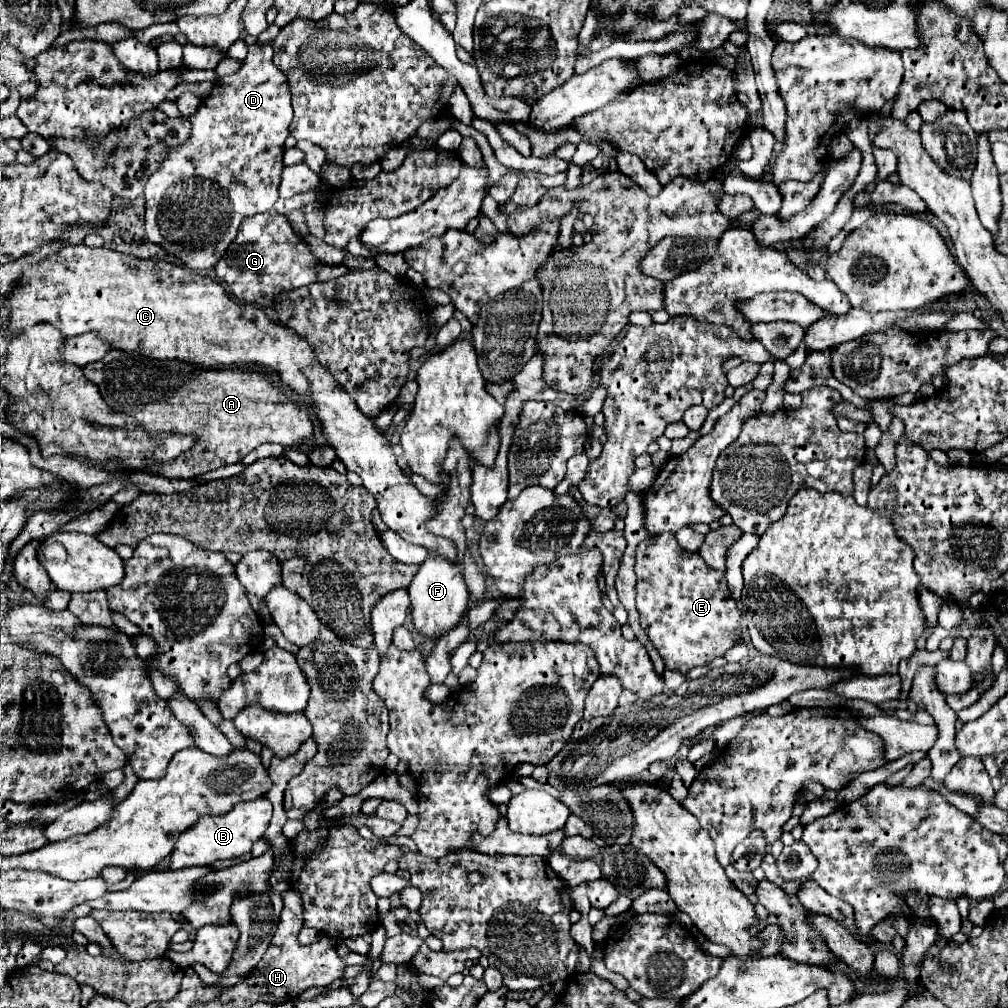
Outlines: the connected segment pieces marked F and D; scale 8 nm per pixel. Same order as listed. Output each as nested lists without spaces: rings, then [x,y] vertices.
[[[428,554],[426,562],[420,564],[420,570],[408,588],[412,600],[412,622],[418,634],[442,636],[460,624],[468,606],[468,590],[460,572],[462,572],[460,564],[450,564],[440,556]]]
[[[274,40],[248,46],[248,56],[234,76],[218,80],[212,94],[202,100],[198,112],[190,118],[192,134],[186,144],[168,148],[162,168],[146,184],[146,236],[150,242],[172,242],[188,250],[186,266],[190,270],[214,268],[234,242],[238,226],[246,217],[270,210],[278,200],[280,176],[284,170],[284,140],[292,122],[290,88],[284,72],[272,62]]]

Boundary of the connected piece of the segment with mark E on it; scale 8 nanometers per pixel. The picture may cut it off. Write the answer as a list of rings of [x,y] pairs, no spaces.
[[[662,532],[658,536],[650,536],[648,540],[638,544],[636,576],[638,576],[636,608],[640,612],[640,626],[650,636],[652,644],[660,652],[668,670],[686,674],[694,666],[708,664],[714,658],[724,656],[728,648],[732,648],[738,640],[742,640],[742,626],[740,626],[742,612],[730,594],[726,576],[722,572],[716,572],[710,566],[706,566],[706,562],[698,554],[680,550],[672,532]]]

